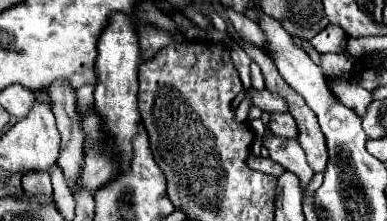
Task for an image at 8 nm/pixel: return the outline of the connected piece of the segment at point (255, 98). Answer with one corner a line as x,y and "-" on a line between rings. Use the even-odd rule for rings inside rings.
248,89
248,93
252,95
252,103
262,107
268,113
288,113
288,105
284,103
284,99
280,95
274,95
270,91
256,91
256,89

